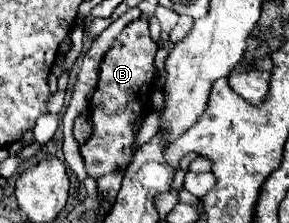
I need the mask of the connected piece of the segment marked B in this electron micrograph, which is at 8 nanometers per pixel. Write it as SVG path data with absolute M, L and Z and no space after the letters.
M135 20L121 30L113 46L103 56L97 90L91 98L93 134L89 142L81 146L85 170L95 180L111 172L127 170L127 166L131 164L131 158L137 150L135 140L139 132L139 118L147 110L149 92L153 90L153 80L157 74L153 62L157 48L159 46L149 36L147 20Z

